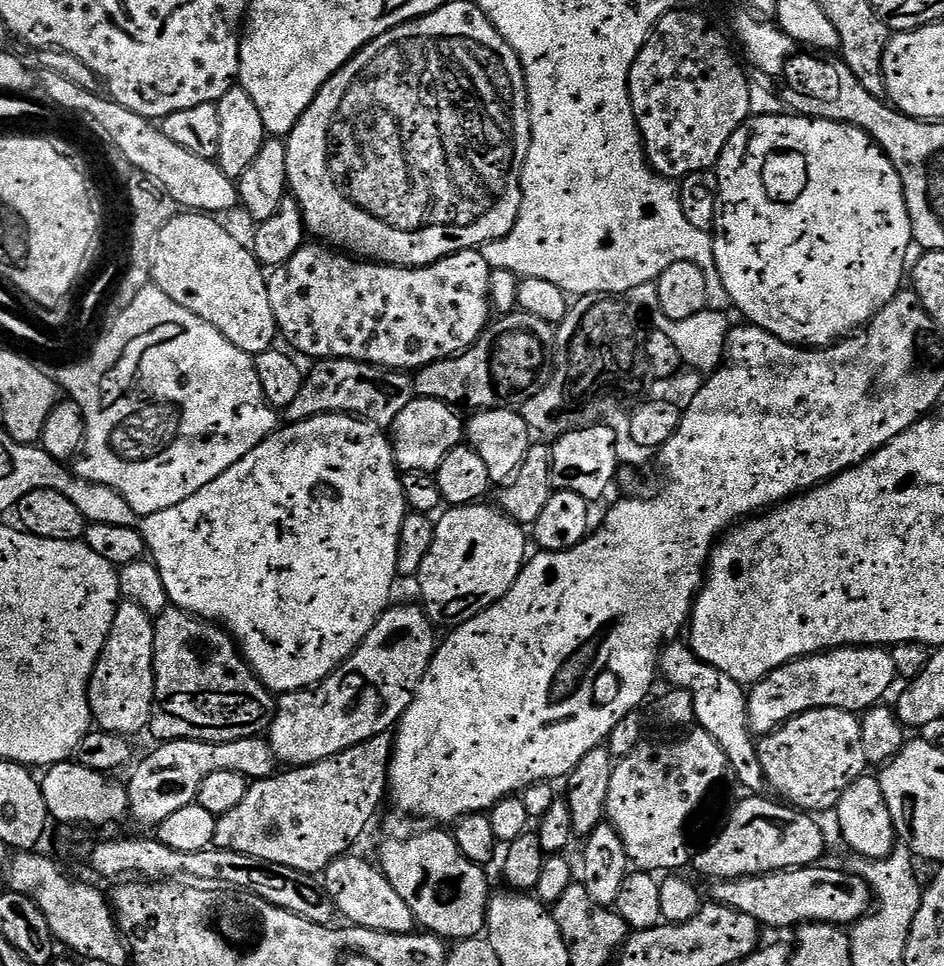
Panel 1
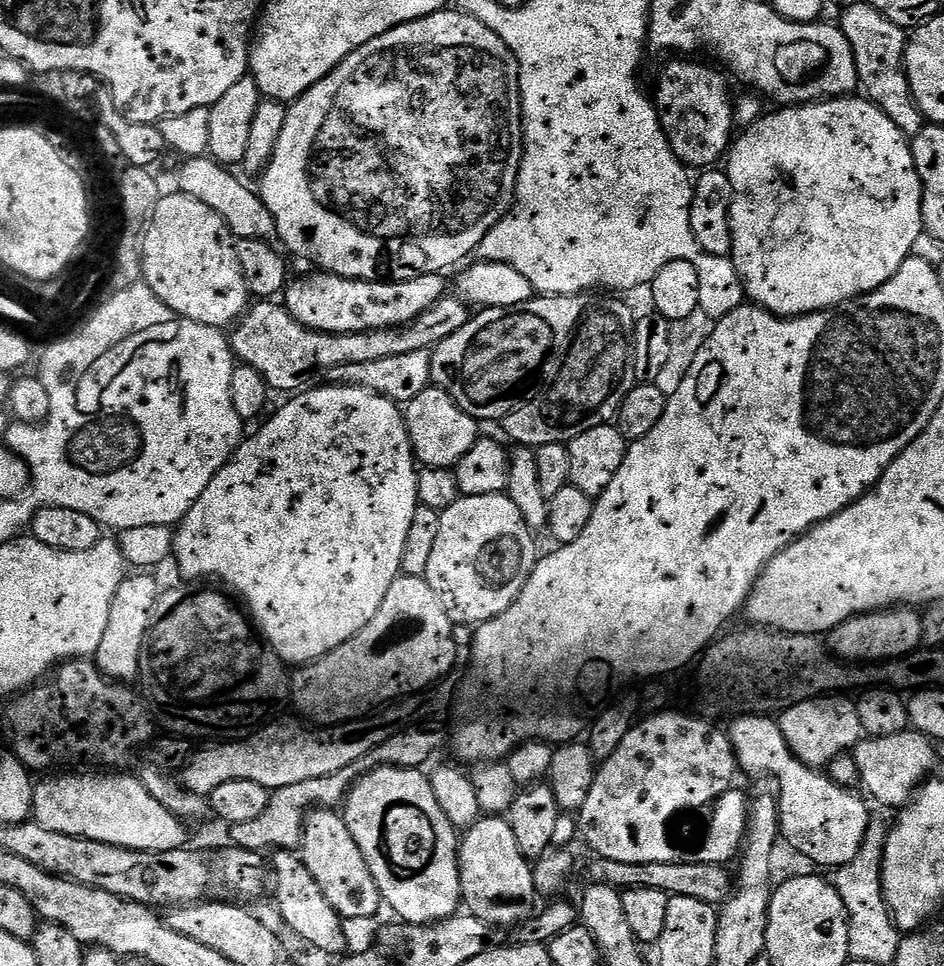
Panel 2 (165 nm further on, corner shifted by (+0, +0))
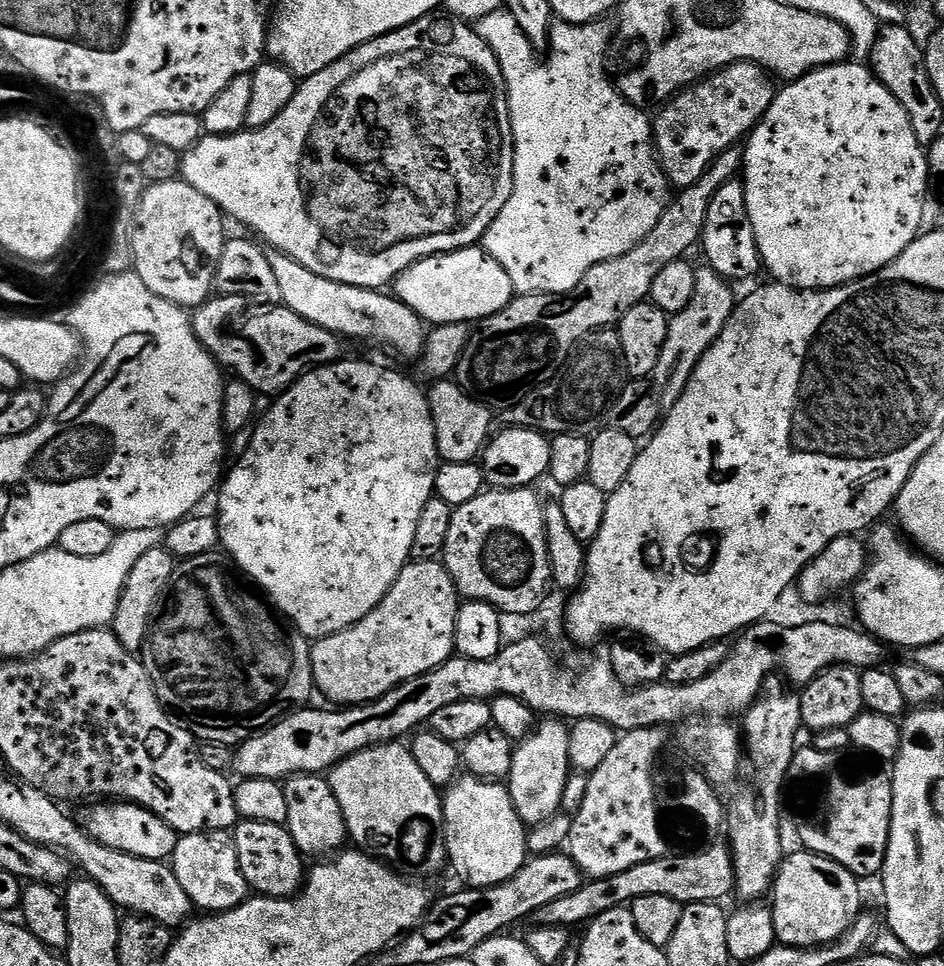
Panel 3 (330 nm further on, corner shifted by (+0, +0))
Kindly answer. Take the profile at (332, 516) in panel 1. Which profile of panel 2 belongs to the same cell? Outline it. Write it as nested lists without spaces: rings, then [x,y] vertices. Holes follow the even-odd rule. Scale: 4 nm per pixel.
[[[328,382],[325,385],[325,388],[312,386],[293,395],[289,399],[292,400],[289,404],[282,405],[253,436],[251,433],[241,443],[232,459],[222,466],[222,470],[218,470],[210,486],[202,490],[202,498],[198,498],[194,506],[190,506],[190,510],[175,529],[172,541],[174,564],[180,567],[183,579],[192,582],[200,578],[196,576],[217,576],[229,584],[227,587],[233,593],[241,592],[245,600],[243,603],[260,635],[264,637],[268,647],[273,648],[289,666],[303,666],[321,660],[327,652],[354,638],[354,634],[358,634],[358,630],[362,630],[362,626],[366,626],[366,622],[370,622],[370,618],[378,614],[378,606],[382,606],[396,577],[401,575],[402,550],[406,550],[406,534],[410,530],[416,505],[420,503],[416,477],[418,461],[412,453],[410,434],[401,405],[387,400],[374,390],[359,388],[357,384]]]

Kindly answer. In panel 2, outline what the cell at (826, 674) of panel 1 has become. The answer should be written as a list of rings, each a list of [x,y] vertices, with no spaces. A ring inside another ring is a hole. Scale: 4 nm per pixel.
[[[893,606],[882,612],[867,612],[842,622],[827,633],[826,643],[833,656],[845,662],[883,662],[909,656],[925,643],[922,616],[915,607]]]

